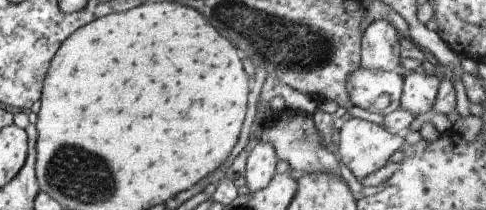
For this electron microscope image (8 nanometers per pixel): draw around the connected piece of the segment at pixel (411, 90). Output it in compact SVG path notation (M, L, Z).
M413 70L403 78L403 91L399 108L415 117L430 112L434 104L440 81L423 70Z

